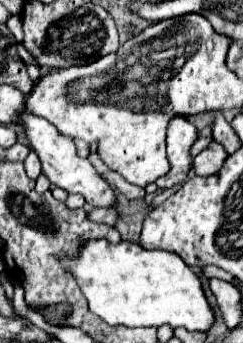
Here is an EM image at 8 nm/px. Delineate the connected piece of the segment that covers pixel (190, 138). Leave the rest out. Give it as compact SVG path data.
M173 117L167 125L167 159L169 159L169 173L159 177L155 183L161 189L179 185L187 179L191 169L189 149L197 139L197 129L185 117Z

